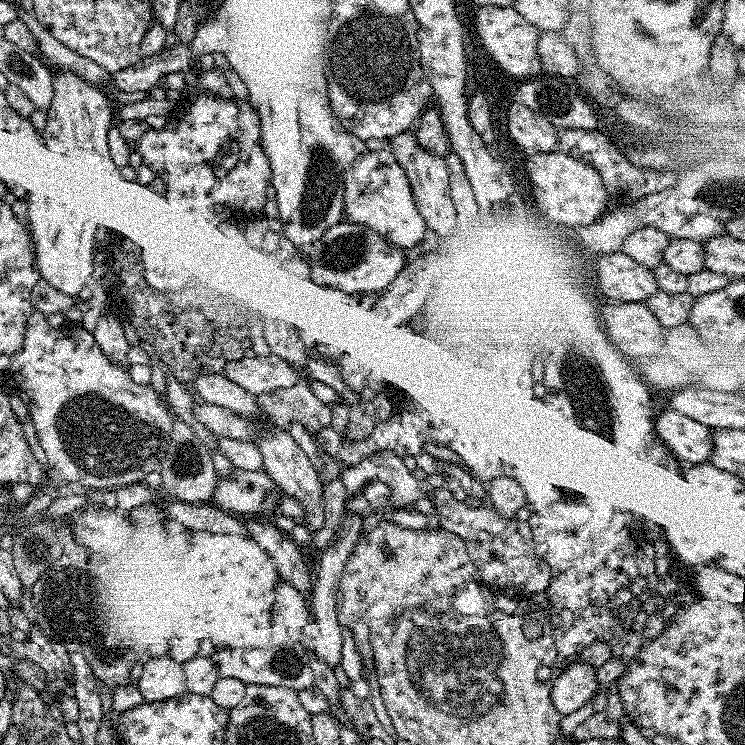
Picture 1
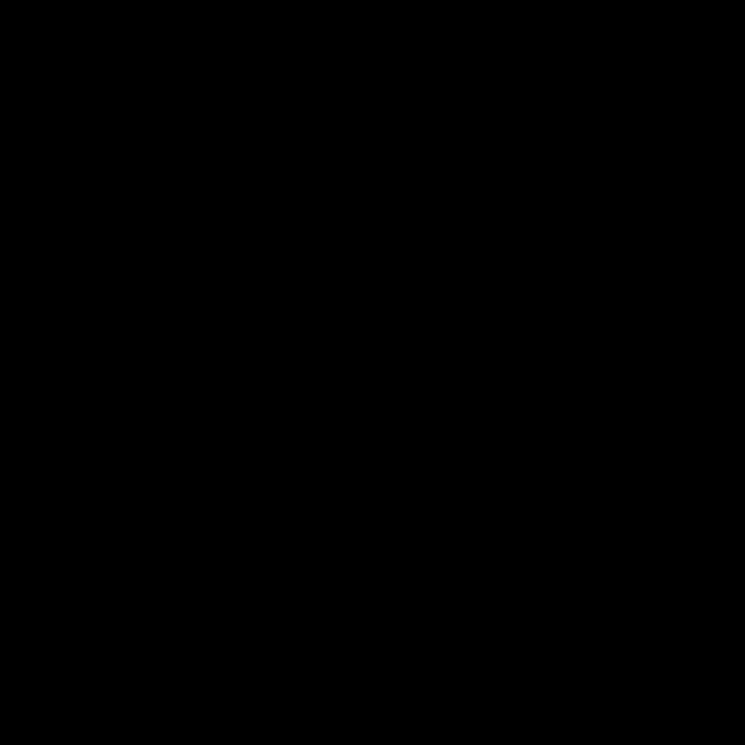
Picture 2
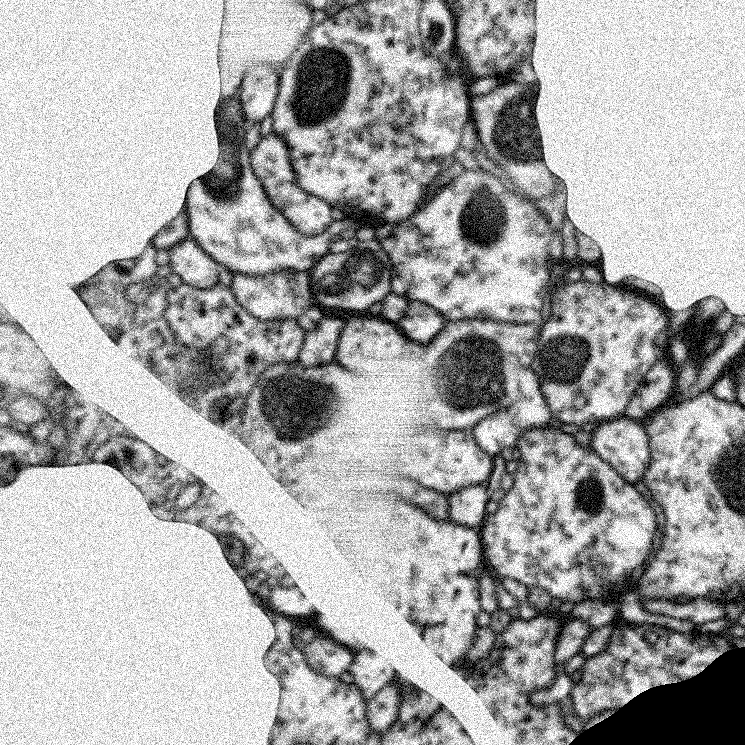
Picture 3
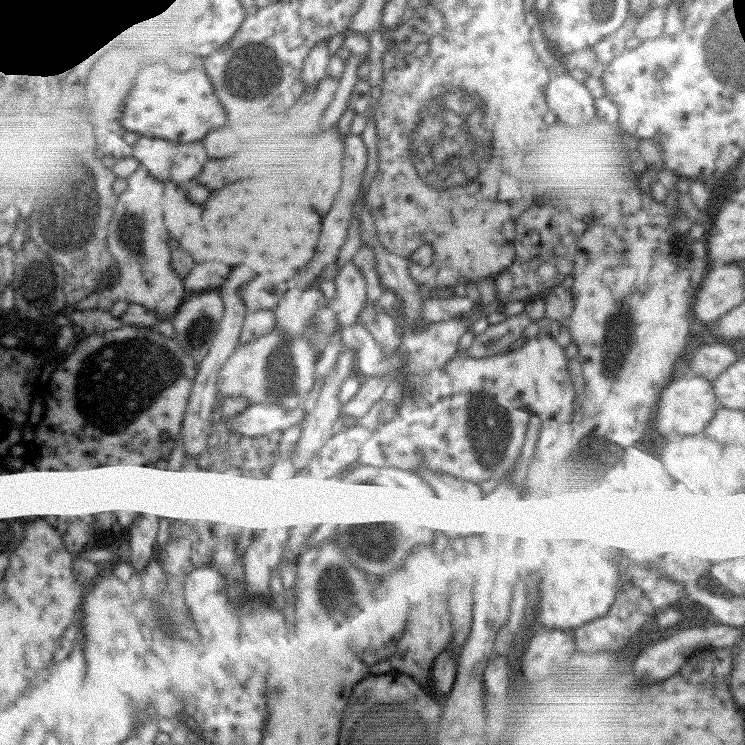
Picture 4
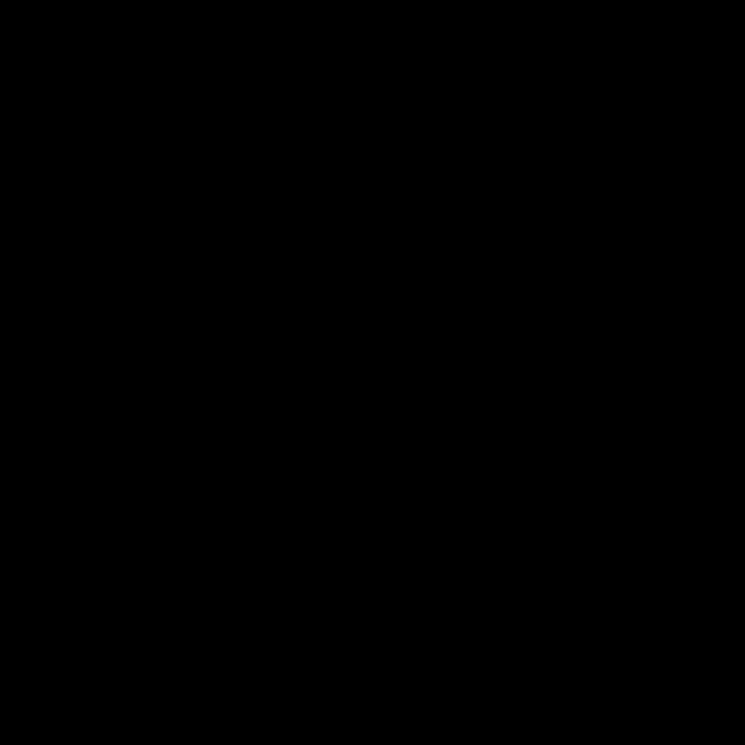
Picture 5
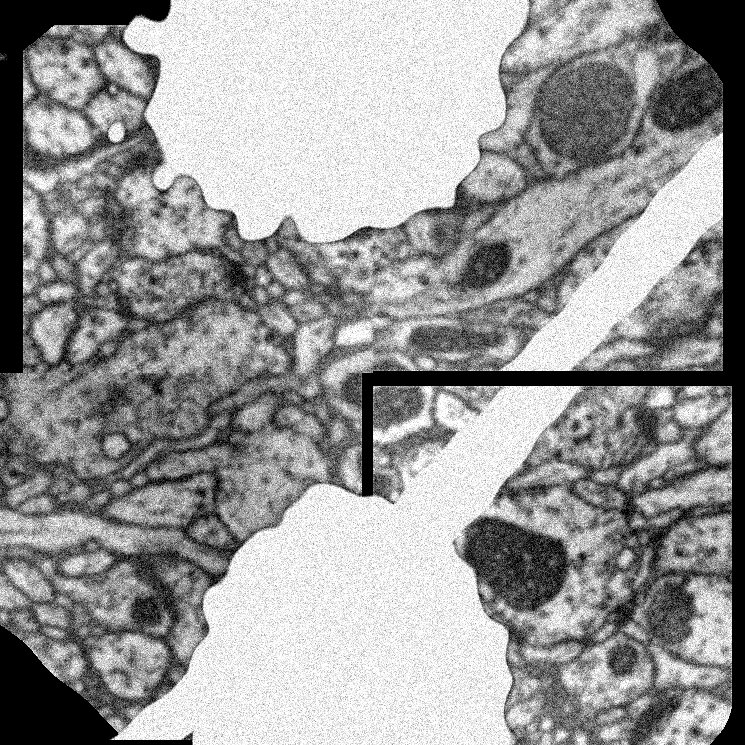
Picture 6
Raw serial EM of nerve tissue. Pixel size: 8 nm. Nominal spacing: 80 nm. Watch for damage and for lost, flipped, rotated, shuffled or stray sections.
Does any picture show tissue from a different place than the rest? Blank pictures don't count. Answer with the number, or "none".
3

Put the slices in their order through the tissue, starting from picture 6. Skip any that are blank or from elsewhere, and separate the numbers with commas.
6, 4, 1

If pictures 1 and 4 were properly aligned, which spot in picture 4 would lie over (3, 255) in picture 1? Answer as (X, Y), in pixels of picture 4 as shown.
(48, 612)

